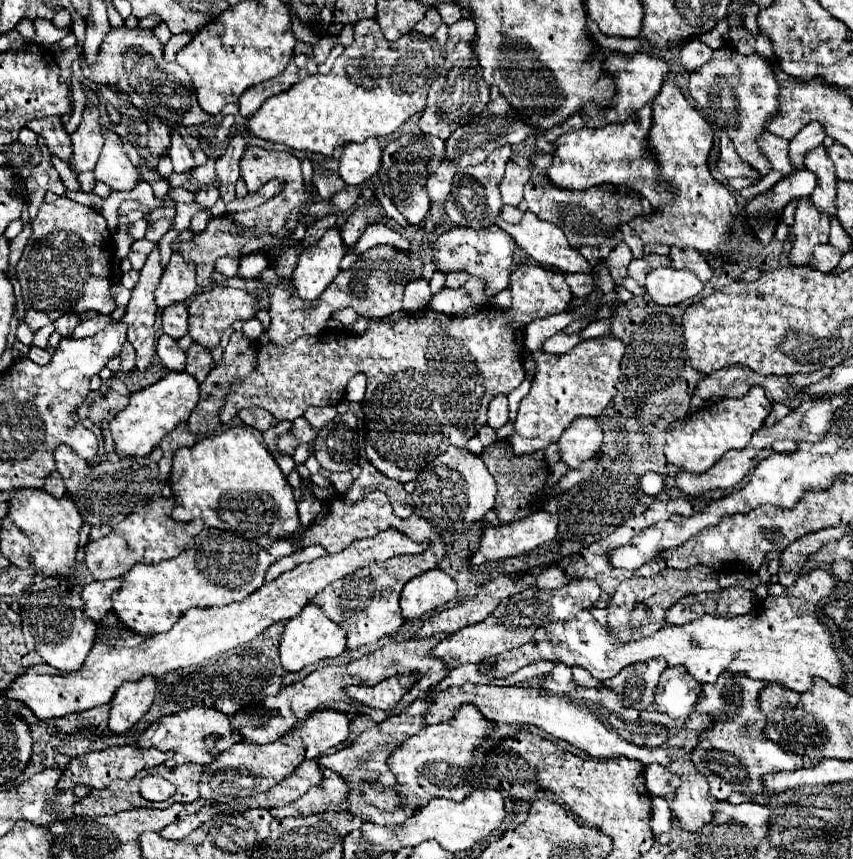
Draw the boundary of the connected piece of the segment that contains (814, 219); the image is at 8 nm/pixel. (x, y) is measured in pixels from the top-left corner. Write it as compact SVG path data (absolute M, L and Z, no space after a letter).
M800 197L792 227L792 233L796 233L796 245L790 251L790 261L796 265L806 263L818 243L828 243L828 231L830 217L822 217L822 213L814 209L810 197Z

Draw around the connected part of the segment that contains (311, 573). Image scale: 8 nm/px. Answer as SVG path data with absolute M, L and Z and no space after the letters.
M390 529L382 531L372 539L354 541L340 553L324 555L312 563L300 563L292 571L282 573L276 581L262 585L250 597L240 603L230 603L226 607L208 607L208 609L188 609L182 613L180 621L166 633L158 635L138 635L130 633L122 627L118 617L110 613L102 623L98 623L98 639L86 657L86 663L76 673L60 673L50 665L34 665L26 669L20 677L10 683L10 689L4 691L8 699L16 699L24 703L40 721L60 719L70 713L80 713L98 705L106 705L112 701L118 685L124 681L138 681L140 677L152 675L162 677L180 667L198 665L204 659L216 657L218 653L226 653L242 643L252 641L272 623L286 621L300 613L300 609L320 591L324 591L330 583L354 573L356 569L370 565L374 561L386 561L396 555L414 555L422 553L426 543L412 543L402 533Z

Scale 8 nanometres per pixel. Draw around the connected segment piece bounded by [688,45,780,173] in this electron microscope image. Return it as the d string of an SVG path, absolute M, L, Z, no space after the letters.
M726 45L714 51L712 59L706 65L690 73L688 89L692 99L700 105L702 113L708 119L710 115L714 115L716 125L726 131L742 161L746 161L760 173L768 173L772 165L770 161L766 161L766 157L762 157L762 151L758 149L758 137L766 133L766 123L774 115L778 115L780 89L774 79L772 67L766 61L762 61L762 57L744 57L734 47Z

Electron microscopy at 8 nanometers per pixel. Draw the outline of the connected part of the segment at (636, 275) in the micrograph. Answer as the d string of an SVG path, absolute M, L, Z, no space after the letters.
M646 257L644 259L632 259L630 261L630 271L628 271L628 275L632 277L632 279L636 279L640 285L644 285L644 279L646 279L646 273L650 271L650 267L646 267Z

